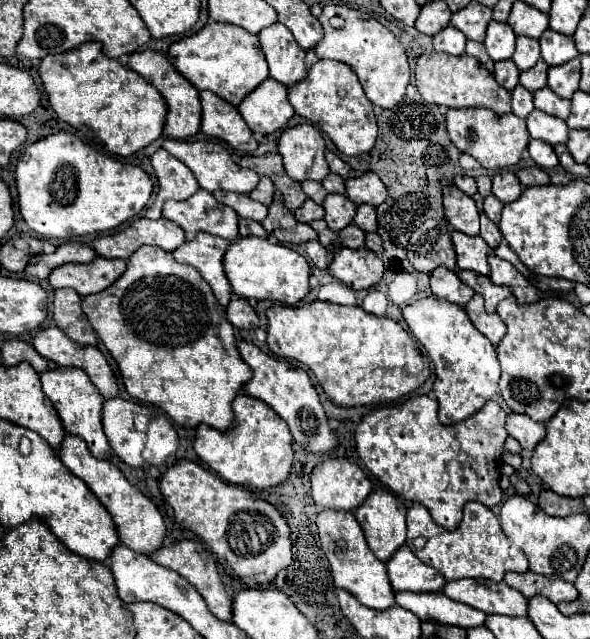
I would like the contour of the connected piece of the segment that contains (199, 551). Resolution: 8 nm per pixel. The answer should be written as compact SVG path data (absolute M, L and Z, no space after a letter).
M181 540L173 546L161 546L157 552L151 552L149 558L165 568L171 568L175 570L177 574L181 574L189 584L193 584L197 588L197 592L201 594L201 598L205 600L207 608L211 610L213 616L221 618L221 620L231 620L231 596L225 592L225 586L219 578L219 572L217 572L217 566L215 566L215 560L213 556L203 548L201 542L195 542L195 540Z

